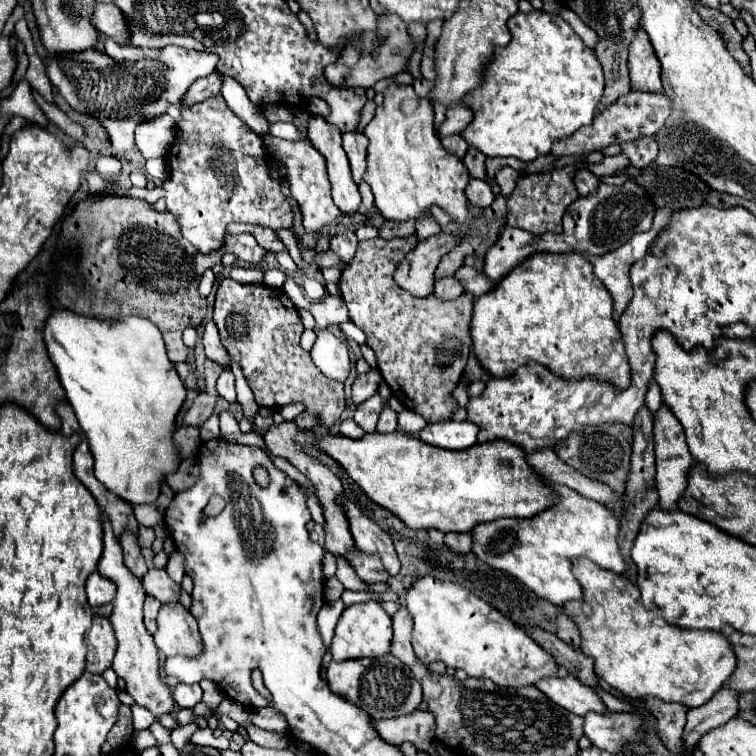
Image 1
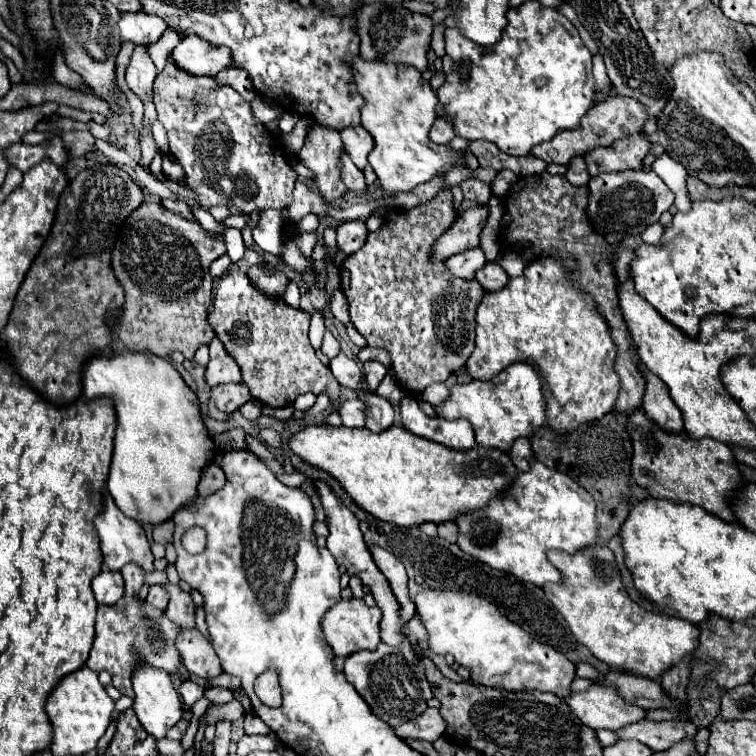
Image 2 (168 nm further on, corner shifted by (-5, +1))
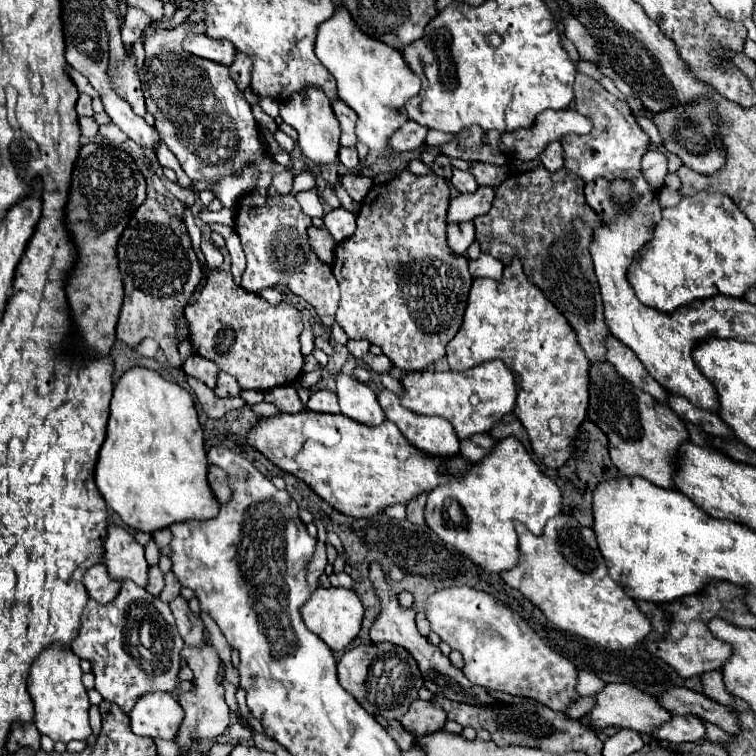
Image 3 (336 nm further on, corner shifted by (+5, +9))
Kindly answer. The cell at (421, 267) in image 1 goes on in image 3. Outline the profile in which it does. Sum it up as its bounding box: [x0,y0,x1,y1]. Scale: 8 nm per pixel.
[448,187,494,223]

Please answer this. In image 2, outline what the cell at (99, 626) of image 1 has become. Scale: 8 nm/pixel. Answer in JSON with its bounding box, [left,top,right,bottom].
[86,565,182,697]

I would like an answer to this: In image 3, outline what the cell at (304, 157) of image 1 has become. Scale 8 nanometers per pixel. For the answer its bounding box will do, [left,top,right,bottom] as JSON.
[280,87,340,165]

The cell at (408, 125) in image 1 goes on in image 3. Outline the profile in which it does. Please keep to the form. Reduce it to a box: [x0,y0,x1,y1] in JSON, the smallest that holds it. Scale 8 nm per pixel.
[316,7,420,157]

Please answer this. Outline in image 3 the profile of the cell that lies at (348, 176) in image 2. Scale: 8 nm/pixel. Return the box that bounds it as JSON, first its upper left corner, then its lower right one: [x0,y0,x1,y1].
[338,147,358,171]

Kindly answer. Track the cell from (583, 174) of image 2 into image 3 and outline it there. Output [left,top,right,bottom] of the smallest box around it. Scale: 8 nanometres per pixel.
[540,141,564,171]

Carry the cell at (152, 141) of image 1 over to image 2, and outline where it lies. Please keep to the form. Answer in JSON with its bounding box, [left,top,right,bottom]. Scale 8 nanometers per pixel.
[126,45,156,101]

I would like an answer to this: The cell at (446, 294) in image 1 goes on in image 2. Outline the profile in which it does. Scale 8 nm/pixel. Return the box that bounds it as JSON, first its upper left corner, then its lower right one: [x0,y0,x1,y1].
[446,247,486,279]

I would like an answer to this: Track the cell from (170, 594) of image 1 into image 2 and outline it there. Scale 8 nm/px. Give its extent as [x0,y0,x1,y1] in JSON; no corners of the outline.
[166,583,196,629]

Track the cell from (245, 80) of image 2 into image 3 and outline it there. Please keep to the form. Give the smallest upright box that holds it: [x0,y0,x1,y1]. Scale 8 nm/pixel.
[228,53,252,91]

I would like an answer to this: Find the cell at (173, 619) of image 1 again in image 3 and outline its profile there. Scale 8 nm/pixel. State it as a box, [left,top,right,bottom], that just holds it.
[174,643,228,753]

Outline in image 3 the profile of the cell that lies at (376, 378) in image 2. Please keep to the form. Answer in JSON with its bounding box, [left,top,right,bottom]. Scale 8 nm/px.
[346,339,370,361]

